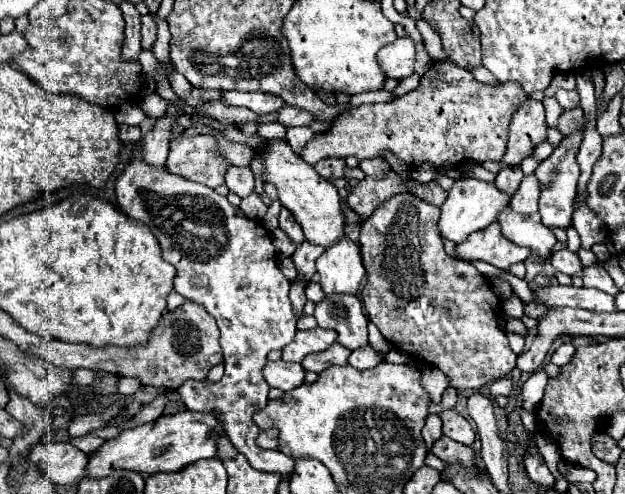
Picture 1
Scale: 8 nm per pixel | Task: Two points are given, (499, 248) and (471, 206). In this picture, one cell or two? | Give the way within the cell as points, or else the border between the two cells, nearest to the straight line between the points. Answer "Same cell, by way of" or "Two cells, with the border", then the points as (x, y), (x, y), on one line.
Two cells, with the border (457, 244), (461, 243), (462, 241), (465, 241), (470, 233), (485, 229), (486, 227), (489, 227), (492, 223), (497, 222)

